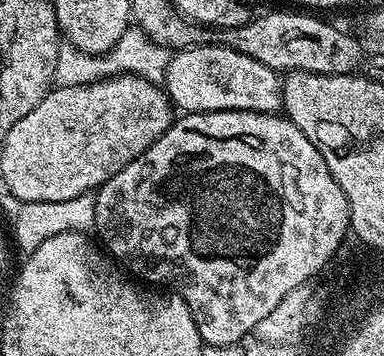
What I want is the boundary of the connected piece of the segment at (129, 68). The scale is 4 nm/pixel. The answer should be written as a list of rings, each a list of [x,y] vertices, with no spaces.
[[[132,25],[127,28],[121,41],[117,41],[117,45],[113,45],[113,49],[109,49],[106,55],[86,55],[76,47],[60,46],[57,69],[55,70],[55,83],[61,87],[85,85],[95,82],[96,79],[110,79],[113,75],[130,73],[142,75],[150,83],[158,84],[163,78],[163,72],[166,71],[171,56],[172,52],[168,48],[154,43],[149,35],[139,30],[138,26]]]

